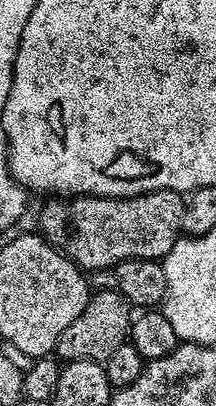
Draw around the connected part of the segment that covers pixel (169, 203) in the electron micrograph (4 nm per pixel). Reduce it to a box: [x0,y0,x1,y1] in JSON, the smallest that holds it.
[38,190,184,270]

